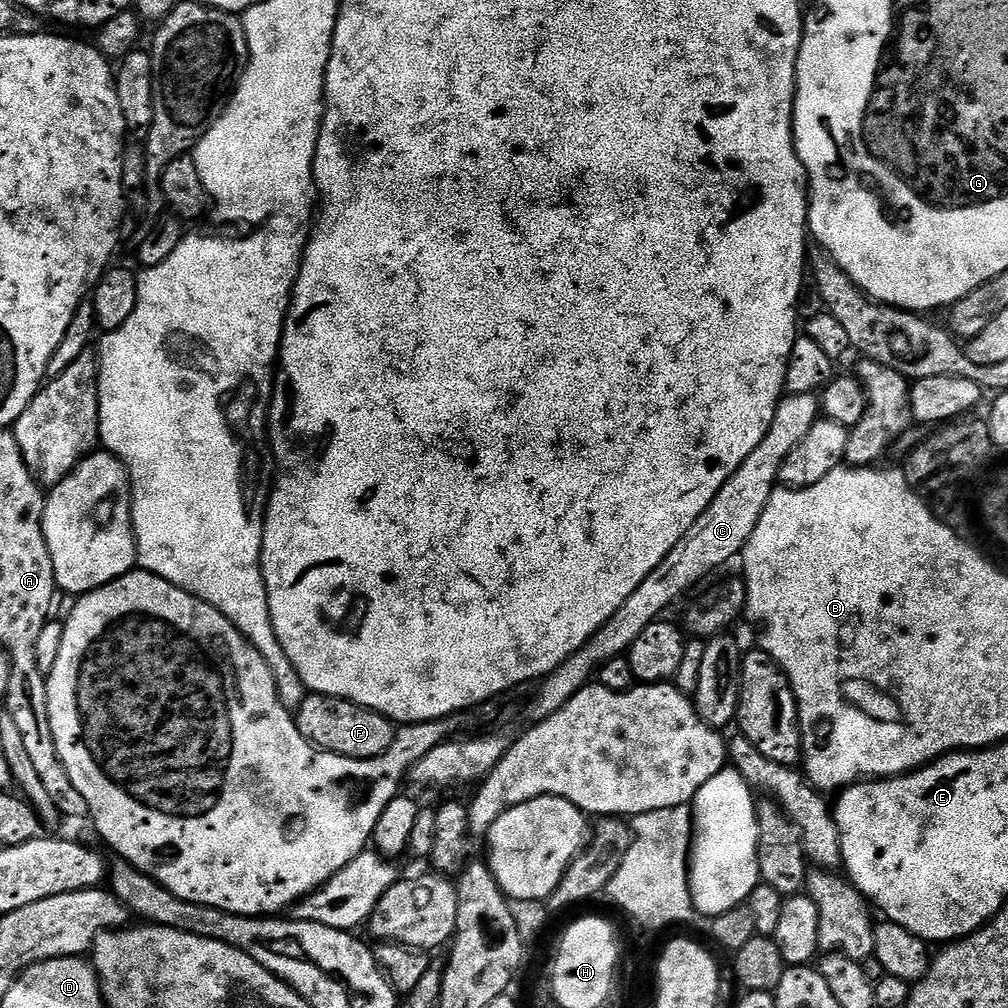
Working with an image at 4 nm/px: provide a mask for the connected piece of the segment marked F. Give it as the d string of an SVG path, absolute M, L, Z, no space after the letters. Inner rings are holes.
M315 694L305 695L294 719L302 738L309 740L315 748L355 760L369 760L386 754L394 742L397 730L393 721L374 710L342 698Z

